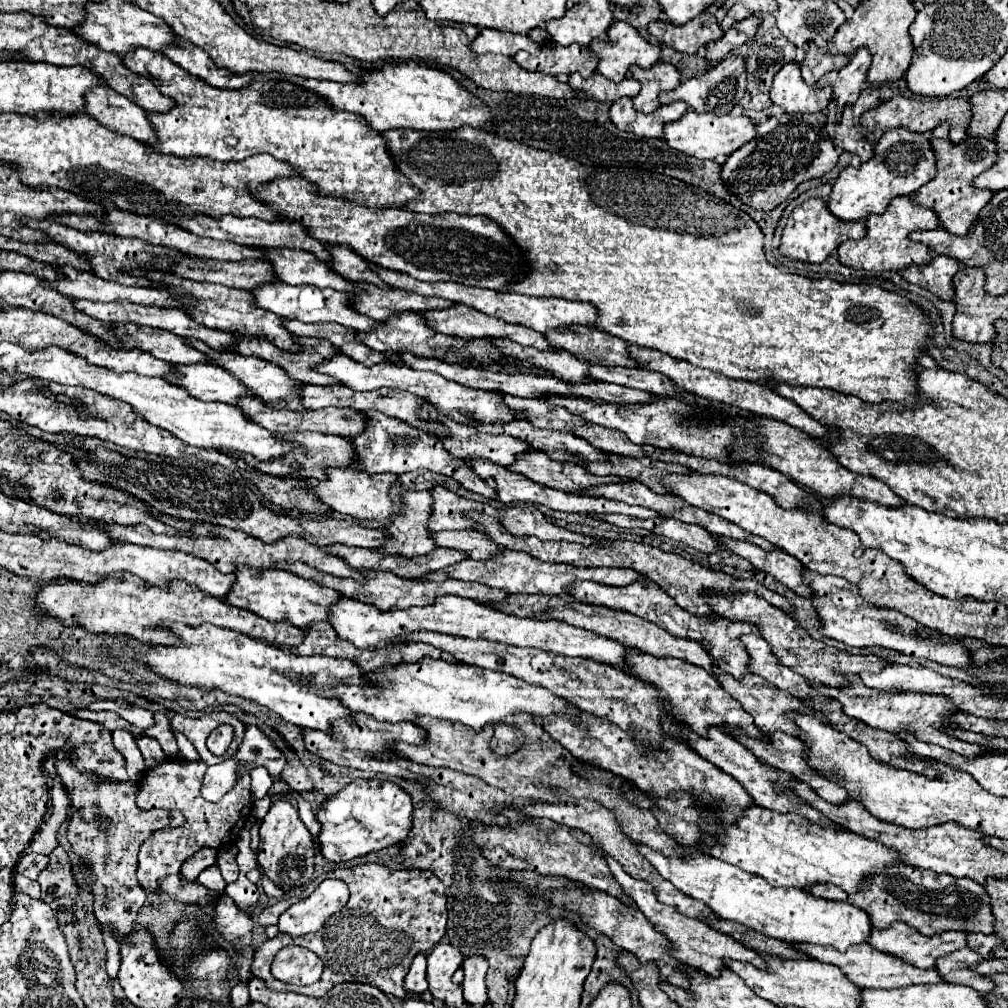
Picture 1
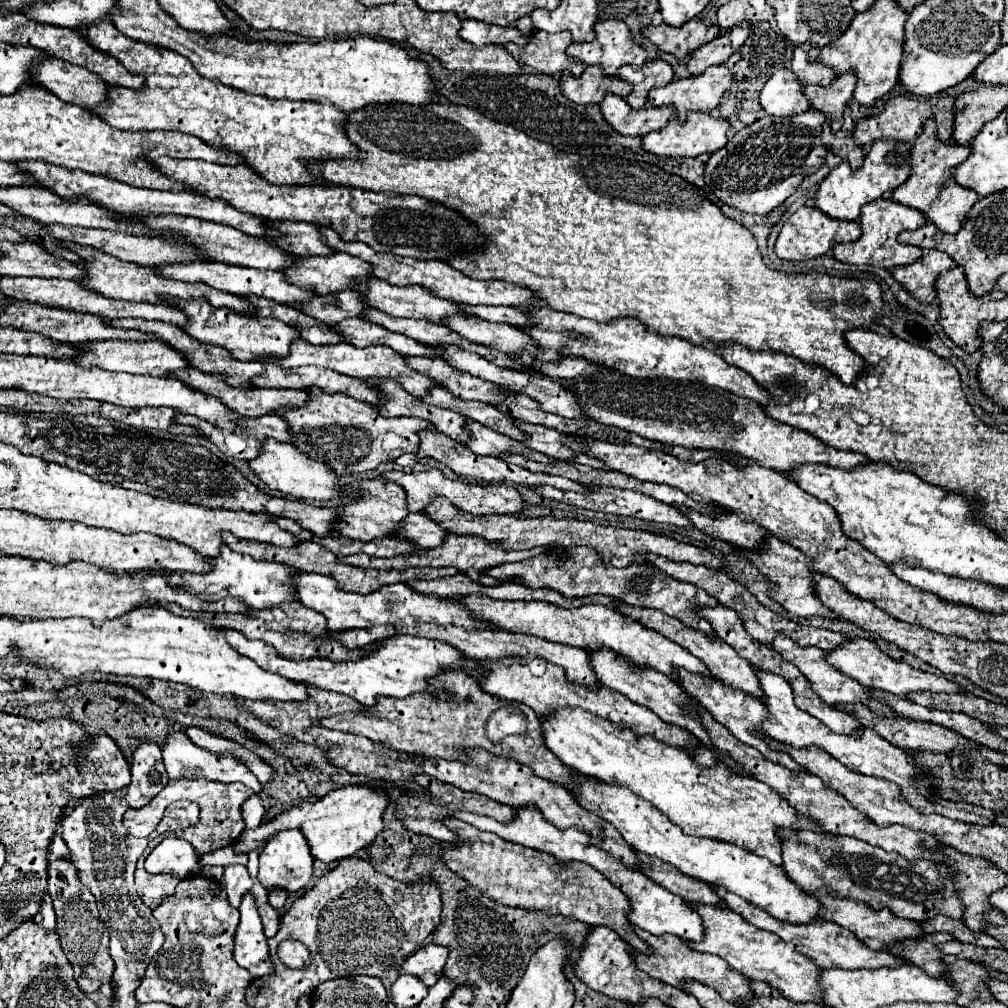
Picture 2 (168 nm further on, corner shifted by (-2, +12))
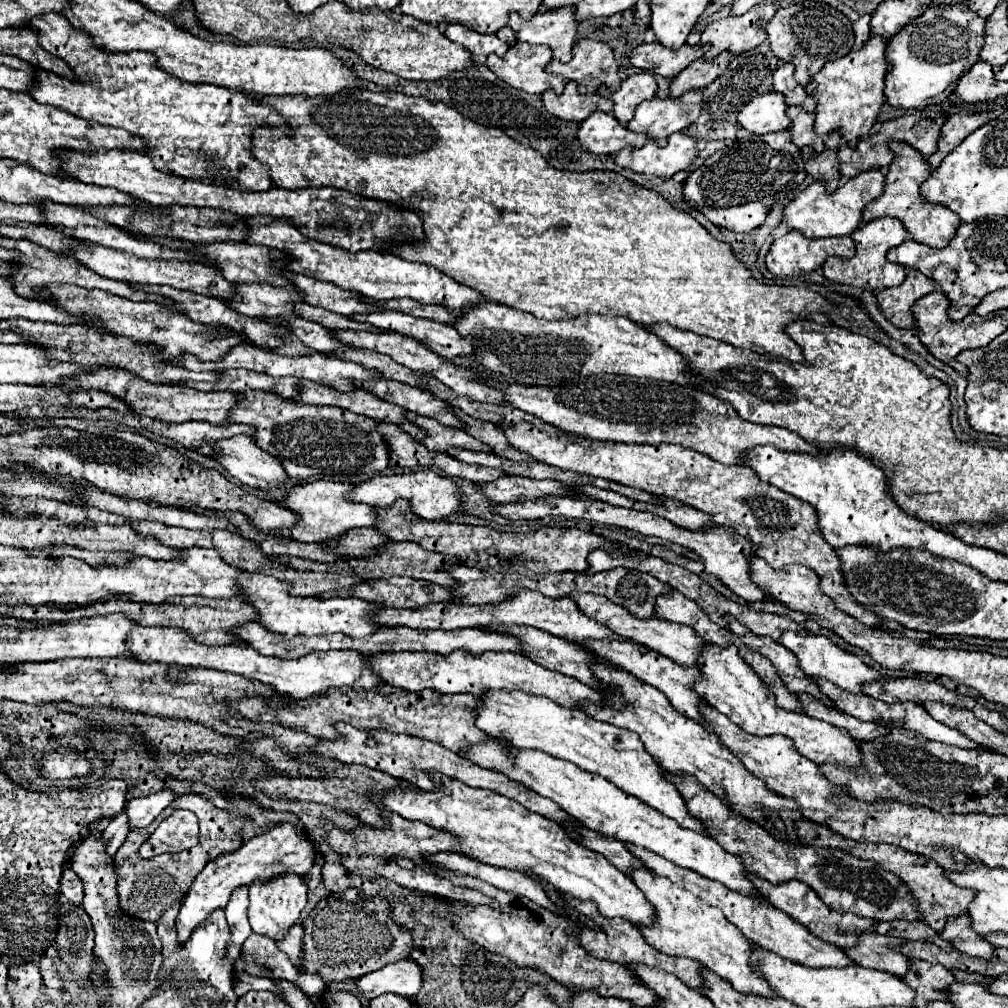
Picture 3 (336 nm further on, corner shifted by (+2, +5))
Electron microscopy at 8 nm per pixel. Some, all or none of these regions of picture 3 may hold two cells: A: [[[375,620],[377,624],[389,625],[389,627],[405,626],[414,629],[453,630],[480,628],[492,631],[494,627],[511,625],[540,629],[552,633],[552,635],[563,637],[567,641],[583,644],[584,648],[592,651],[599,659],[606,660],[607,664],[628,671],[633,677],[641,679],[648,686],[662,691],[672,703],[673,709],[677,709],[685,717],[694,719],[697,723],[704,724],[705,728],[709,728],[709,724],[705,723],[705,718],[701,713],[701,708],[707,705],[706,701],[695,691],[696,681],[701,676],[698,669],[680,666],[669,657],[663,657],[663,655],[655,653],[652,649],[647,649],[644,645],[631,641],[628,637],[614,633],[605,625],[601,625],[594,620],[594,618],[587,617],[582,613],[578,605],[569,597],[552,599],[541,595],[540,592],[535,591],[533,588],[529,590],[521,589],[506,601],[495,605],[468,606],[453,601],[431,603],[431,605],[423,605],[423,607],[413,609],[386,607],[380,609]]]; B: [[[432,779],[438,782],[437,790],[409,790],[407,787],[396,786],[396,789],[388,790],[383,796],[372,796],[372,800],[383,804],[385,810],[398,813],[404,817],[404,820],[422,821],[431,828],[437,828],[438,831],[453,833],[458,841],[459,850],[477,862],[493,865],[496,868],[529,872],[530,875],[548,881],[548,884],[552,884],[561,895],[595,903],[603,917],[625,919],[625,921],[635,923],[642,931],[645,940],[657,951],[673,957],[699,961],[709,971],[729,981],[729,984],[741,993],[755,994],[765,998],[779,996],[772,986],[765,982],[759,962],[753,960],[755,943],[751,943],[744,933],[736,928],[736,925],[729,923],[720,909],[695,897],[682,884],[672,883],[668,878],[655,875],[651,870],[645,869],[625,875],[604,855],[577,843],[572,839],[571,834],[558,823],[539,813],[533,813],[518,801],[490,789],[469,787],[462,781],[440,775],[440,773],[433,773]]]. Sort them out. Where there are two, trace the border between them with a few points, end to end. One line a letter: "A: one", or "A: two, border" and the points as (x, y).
A: two, border (630, 640), (589, 639), (582, 643)
B: two, border (629, 875), (633, 884), (655, 911), (654, 923), (652, 925), (636, 925)

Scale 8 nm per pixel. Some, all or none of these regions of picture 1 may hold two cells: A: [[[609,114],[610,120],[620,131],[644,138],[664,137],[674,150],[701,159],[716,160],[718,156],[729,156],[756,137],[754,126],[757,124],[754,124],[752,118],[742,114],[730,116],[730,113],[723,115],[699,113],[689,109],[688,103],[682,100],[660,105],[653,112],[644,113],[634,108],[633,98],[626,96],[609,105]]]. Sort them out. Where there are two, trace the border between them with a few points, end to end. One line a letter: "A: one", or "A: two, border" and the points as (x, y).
A: two, border (688, 108), (678, 119), (671, 121), (663, 129), (663, 136)

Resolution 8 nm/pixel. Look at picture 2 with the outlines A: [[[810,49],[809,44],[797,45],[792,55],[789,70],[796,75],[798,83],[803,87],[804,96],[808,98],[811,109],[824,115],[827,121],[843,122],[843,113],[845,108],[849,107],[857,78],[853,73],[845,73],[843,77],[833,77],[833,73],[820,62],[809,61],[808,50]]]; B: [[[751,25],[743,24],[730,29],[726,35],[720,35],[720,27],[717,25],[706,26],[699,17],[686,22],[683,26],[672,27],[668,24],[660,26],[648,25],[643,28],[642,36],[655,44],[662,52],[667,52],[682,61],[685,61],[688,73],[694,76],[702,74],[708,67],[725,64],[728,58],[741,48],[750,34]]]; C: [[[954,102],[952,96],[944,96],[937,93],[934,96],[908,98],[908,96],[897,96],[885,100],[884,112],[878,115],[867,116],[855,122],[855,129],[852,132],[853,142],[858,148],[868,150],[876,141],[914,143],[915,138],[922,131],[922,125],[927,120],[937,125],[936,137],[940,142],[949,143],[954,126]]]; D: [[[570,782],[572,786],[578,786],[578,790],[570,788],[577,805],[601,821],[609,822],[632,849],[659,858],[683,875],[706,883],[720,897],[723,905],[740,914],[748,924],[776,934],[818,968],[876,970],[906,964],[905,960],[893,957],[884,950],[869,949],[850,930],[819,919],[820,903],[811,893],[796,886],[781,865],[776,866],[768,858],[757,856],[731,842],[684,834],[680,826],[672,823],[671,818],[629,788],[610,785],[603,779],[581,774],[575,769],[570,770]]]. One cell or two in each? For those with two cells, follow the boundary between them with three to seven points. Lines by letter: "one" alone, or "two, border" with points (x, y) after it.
A: two, border (835, 77), (826, 86), (818, 84), (802, 86)
B: two, border (719, 35), (696, 49), (684, 60)
C: one
D: two, border (710, 886), (722, 885), (781, 920), (807, 922), (818, 919)

